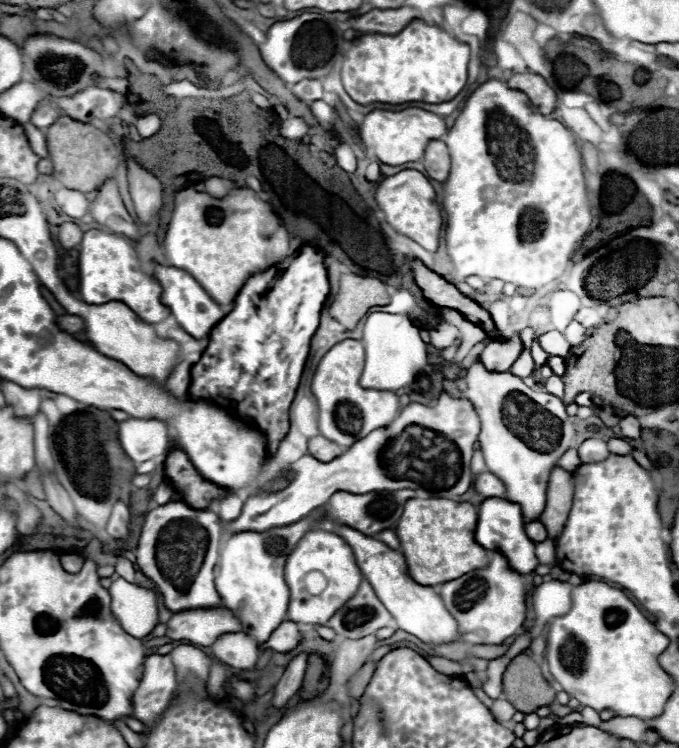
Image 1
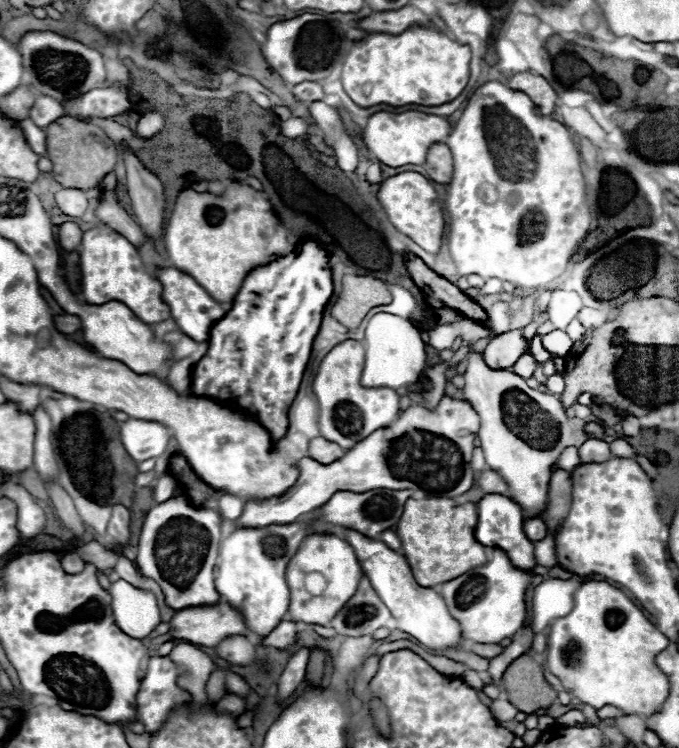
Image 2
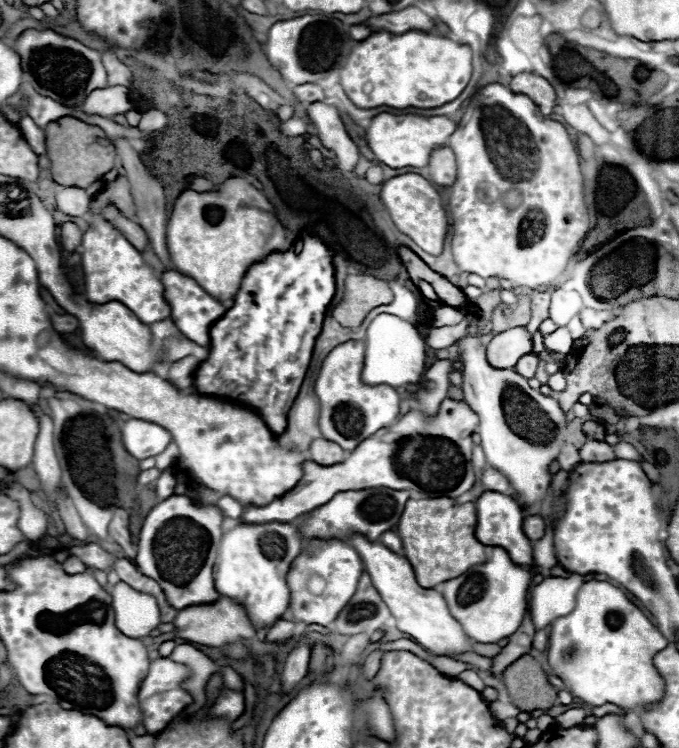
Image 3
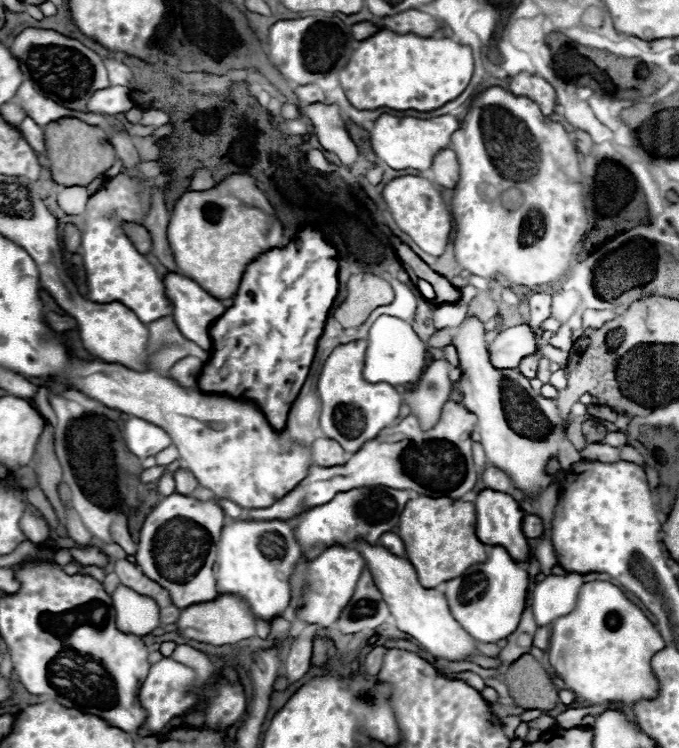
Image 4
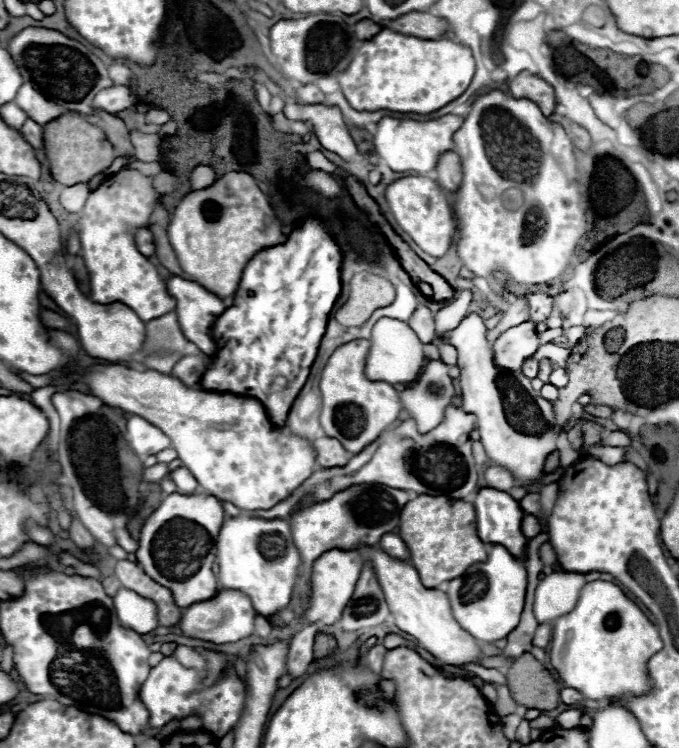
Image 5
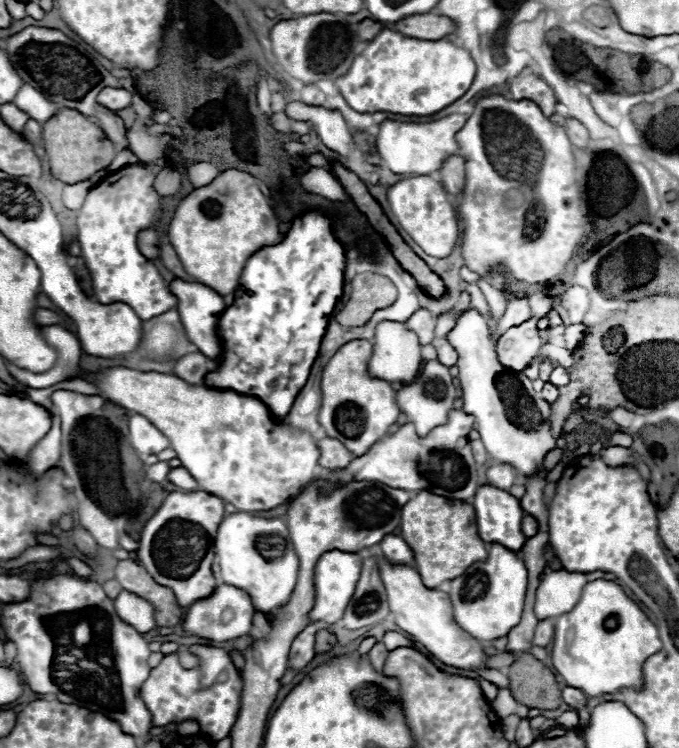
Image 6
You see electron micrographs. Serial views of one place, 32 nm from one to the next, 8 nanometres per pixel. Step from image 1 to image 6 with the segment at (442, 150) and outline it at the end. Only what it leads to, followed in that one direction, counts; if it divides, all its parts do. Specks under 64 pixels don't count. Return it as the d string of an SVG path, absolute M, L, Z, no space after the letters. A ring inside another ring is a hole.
M450 156L450 160L446 160L446 164L442 164L438 174L440 174L442 186L450 194L462 192L462 188L464 188L464 160L460 156Z

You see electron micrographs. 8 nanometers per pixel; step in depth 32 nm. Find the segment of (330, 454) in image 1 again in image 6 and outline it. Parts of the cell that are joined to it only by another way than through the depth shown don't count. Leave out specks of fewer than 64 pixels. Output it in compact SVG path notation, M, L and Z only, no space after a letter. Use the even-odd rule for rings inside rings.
M322 438L316 442L318 450L320 450L320 460L318 464L326 470L338 470L338 468L346 468L350 464L350 460L354 458L352 452L348 452L344 448L344 444L340 440L334 438Z

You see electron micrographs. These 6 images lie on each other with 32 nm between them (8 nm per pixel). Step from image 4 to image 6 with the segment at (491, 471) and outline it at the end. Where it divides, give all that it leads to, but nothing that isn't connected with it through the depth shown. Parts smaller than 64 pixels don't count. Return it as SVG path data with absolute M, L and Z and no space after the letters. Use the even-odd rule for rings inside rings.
M506 464L490 466L486 470L486 480L488 480L490 486L496 486L500 490L508 490L516 482L516 472L514 472L514 468L510 468Z

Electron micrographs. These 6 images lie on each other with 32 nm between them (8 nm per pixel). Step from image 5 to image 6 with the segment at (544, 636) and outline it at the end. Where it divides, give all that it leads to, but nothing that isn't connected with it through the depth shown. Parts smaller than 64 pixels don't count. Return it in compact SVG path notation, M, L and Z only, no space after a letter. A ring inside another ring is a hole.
M542 620L542 622L538 622L538 626L536 626L532 644L544 648L544 646L548 646L548 644L552 642L552 636L554 636L554 620Z

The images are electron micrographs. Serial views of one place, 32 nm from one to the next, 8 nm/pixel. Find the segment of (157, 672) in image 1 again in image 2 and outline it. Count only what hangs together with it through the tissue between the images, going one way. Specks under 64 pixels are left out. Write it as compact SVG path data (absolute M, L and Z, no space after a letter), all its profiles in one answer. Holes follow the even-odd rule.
M152 656L148 660L146 676L136 692L138 720L146 726L146 732L154 732L162 726L168 712L188 700L188 694L178 688L180 668L170 656Z

